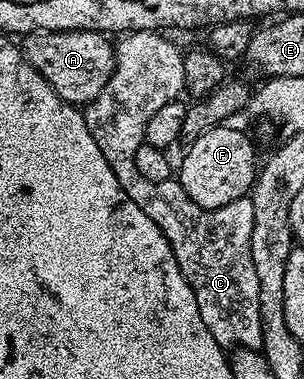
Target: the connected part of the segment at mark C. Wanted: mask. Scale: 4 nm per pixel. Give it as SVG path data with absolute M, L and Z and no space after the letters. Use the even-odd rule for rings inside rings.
M132 30L130 32L124 33L123 38L120 42L116 41L114 43L115 47L115 67L113 72L109 76L109 84L105 84L105 88L101 88L101 92L94 98L92 102L86 103L85 106L85 117L87 119L87 127L89 132L93 132L93 140L97 140L97 148L101 148L101 156L105 156L105 160L109 160L109 168L113 168L113 176L117 176L117 184L121 184L121 188L125 188L125 196L129 196L129 200L133 200L133 204L137 204L137 208L141 208L141 212L145 212L145 216L149 216L149 220L153 220L153 224L157 224L157 228L161 228L161 232L165 236L165 240L169 240L169 248L173 248L173 256L177 256L177 264L181 268L181 272L185 276L185 280L189 284L189 288L193 288L193 296L197 296L197 308L201 308L201 320L205 320L205 328L209 328L209 332L213 332L213 340L217 340L217 344L222 346L224 351L230 352L236 348L240 350L258 350L262 351L263 349L263 337L261 336L261 300L259 299L259 281L257 280L257 272L253 268L253 252L251 251L251 241L253 240L253 204L251 203L250 197L238 198L233 200L228 204L228 206L222 206L221 208L213 208L212 210L206 210L201 208L196 204L190 196L185 192L185 188L178 182L178 180L168 180L166 182L154 182L153 180L145 180L145 176L141 176L141 172L137 172L137 164L135 163L135 153L137 148L141 145L144 145L145 139L147 137L147 125L149 120L153 120L153 116L163 107L165 104L176 101L184 93L187 81L185 80L185 64L183 63L184 51L182 49L178 50L173 43L170 42L170 37L164 36L162 33L156 32L154 30Z

